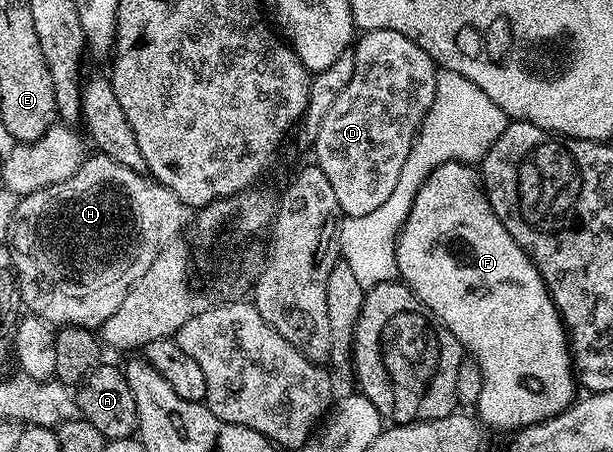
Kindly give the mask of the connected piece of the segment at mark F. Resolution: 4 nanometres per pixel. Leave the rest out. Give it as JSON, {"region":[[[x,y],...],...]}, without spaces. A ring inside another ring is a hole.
{"region":[[[448,161],[439,167],[435,167],[435,171],[431,171],[429,178],[421,184],[415,199],[411,203],[411,211],[407,215],[405,225],[401,228],[401,234],[397,236],[397,271],[400,280],[406,287],[444,323],[447,331],[451,331],[451,335],[455,335],[455,339],[460,343],[462,350],[468,356],[474,357],[479,363],[479,371],[483,371],[483,391],[477,400],[475,413],[482,426],[488,427],[490,425],[493,429],[516,431],[528,425],[545,421],[548,417],[554,417],[556,413],[562,413],[573,404],[575,400],[575,394],[573,394],[575,370],[565,325],[562,323],[559,311],[547,291],[545,281],[533,265],[533,260],[518,247],[515,239],[511,239],[507,227],[503,227],[503,223],[495,215],[489,198],[485,196],[480,172],[472,164],[464,161]],[[524,381],[534,381],[541,388],[541,393],[529,393],[528,387],[521,385]]]}

